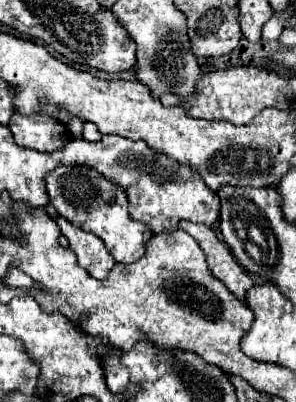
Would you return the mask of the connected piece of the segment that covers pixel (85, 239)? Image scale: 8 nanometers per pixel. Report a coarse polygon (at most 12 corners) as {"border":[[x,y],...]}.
{"border":[[56,217],[78,265],[94,279],[114,267],[100,237]]}

